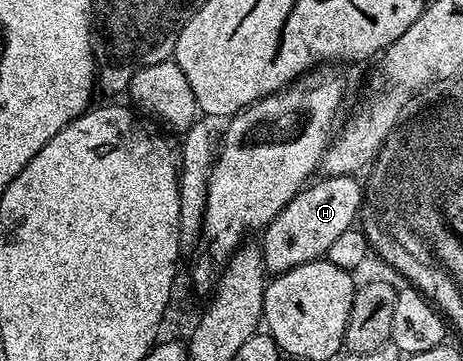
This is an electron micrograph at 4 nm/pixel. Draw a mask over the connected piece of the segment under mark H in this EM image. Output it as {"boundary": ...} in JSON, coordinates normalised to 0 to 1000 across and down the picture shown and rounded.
{"boundary":[[[698,488],[693,499],[680,499],[667,518],[641,535],[622,562],[622,573],[613,573],[613,584],[605,584],[605,596],[596,596],[596,607],[587,607],[587,618],[579,618],[564,648],[566,723],[585,759],[618,756],[667,723],[702,715],[717,670],[741,640],[767,632],[782,573],[784,504],[773,504],[771,488]]]}

